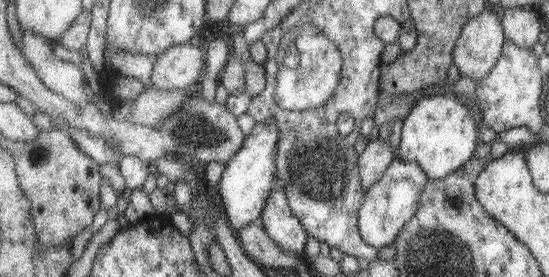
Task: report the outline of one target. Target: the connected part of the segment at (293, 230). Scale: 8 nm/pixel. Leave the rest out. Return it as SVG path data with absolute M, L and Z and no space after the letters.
M274 189L268 199L261 221L274 243L287 253L297 253L303 256L309 232L303 221L295 215L287 192L284 189Z

